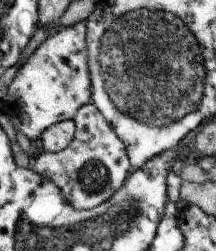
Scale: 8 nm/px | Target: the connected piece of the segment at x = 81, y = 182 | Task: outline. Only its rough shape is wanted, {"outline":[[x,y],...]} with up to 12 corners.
{"outline":[[93,103],[71,119],[73,141],[31,169],[73,208],[111,198],[132,167]]}

